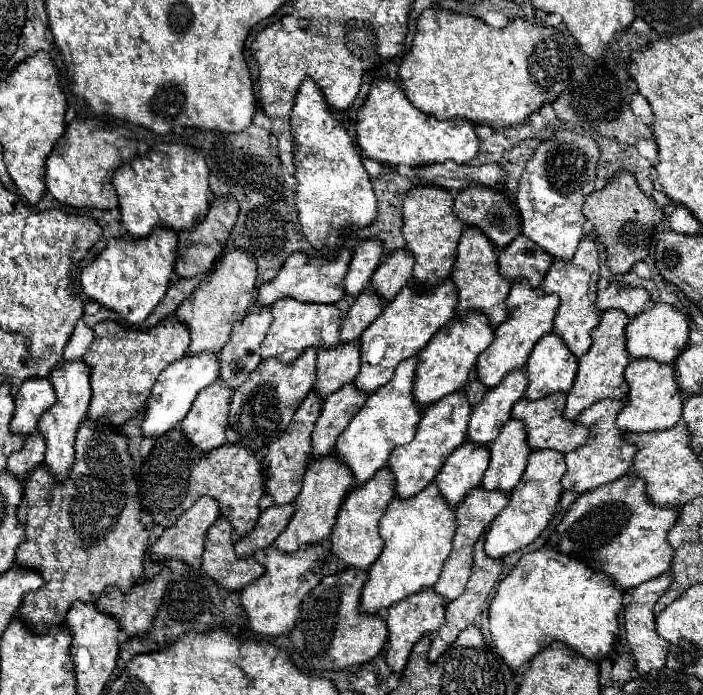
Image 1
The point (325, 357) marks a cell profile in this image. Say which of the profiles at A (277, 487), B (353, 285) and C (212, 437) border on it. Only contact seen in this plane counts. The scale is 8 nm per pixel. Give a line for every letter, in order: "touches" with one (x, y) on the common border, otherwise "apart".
A: touches (316, 395)
B: apart
C: apart

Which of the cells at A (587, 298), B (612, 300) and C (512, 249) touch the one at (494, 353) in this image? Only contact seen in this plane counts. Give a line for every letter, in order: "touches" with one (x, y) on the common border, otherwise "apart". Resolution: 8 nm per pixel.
A: touches (558, 305)
B: apart
C: touches (527, 283)

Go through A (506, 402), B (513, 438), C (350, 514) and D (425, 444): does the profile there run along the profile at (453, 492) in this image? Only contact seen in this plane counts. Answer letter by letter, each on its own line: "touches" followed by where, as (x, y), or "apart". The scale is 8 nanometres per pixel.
A: touches (476, 444)
B: touches (487, 466)
C: apart
D: touches (447, 457)

